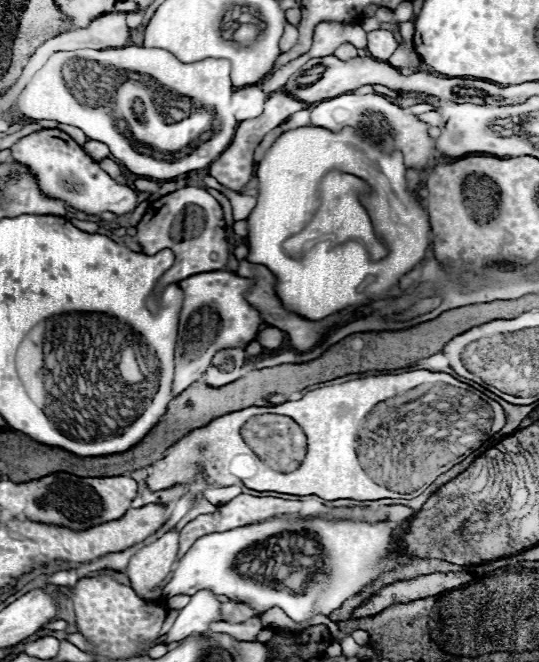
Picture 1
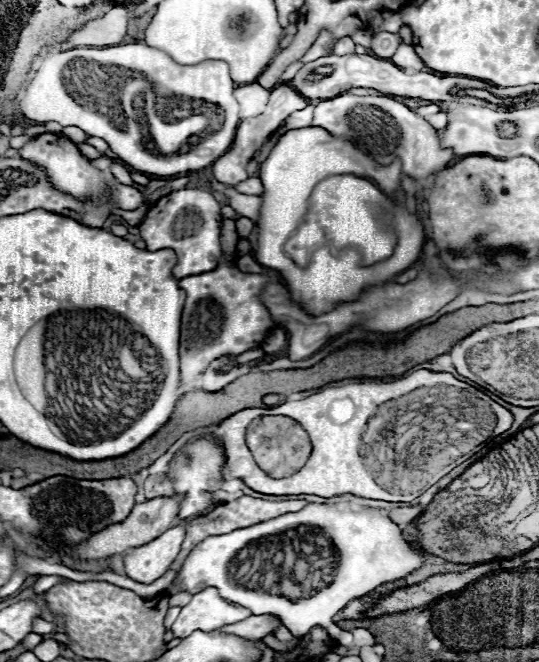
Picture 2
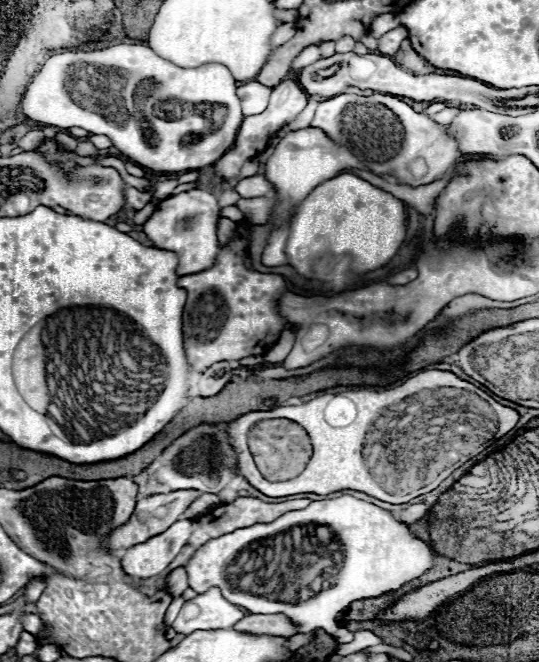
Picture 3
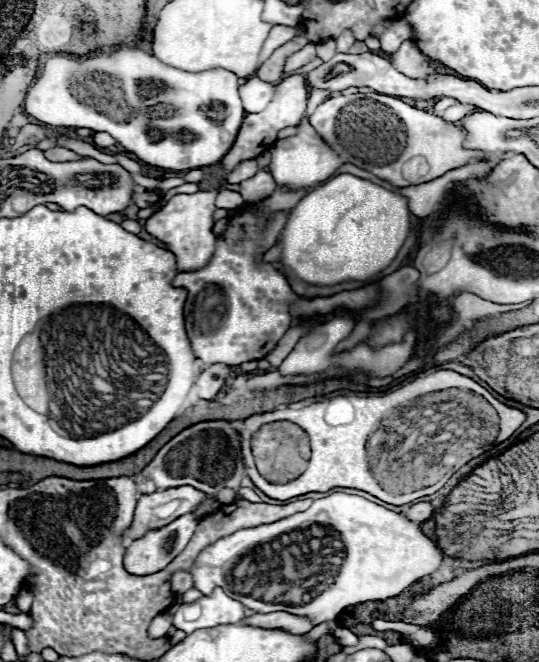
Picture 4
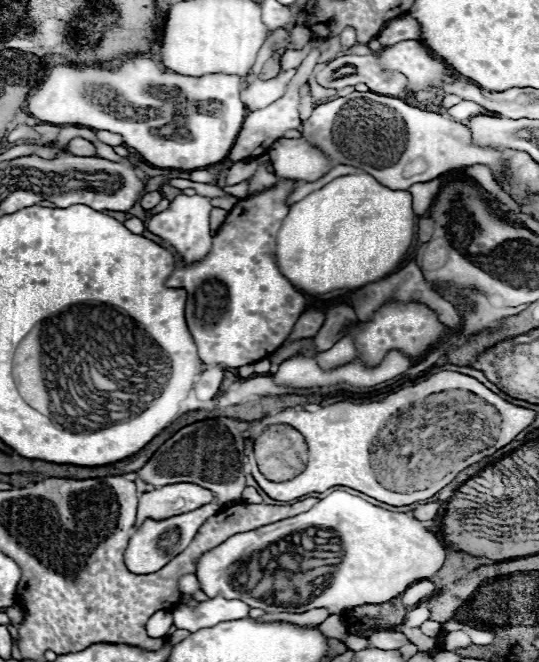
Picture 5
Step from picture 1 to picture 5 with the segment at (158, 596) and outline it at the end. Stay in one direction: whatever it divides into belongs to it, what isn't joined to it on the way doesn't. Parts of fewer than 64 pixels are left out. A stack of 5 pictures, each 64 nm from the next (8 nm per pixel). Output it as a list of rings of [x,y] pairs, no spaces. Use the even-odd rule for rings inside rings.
[[[216,502],[204,504],[200,508],[196,508],[194,512],[186,512],[170,518],[170,520],[162,520],[162,522],[154,522],[154,520],[146,520],[142,524],[140,530],[136,530],[130,538],[130,544],[124,552],[124,562],[126,568],[134,574],[152,574],[156,570],[160,570],[162,566],[166,566],[174,556],[178,556],[194,538],[194,534],[198,532],[198,528],[214,514],[218,514],[220,506]],[[180,534],[180,536],[178,536]]]

